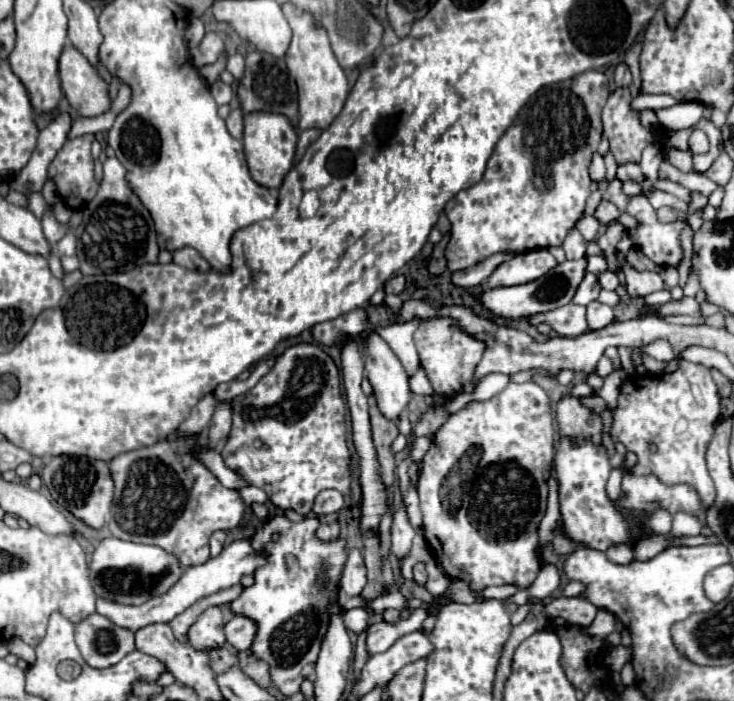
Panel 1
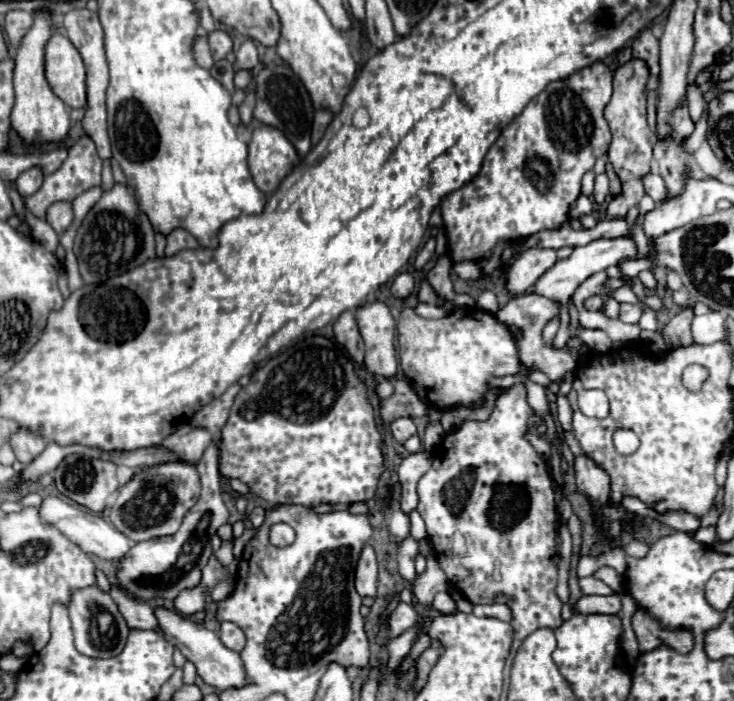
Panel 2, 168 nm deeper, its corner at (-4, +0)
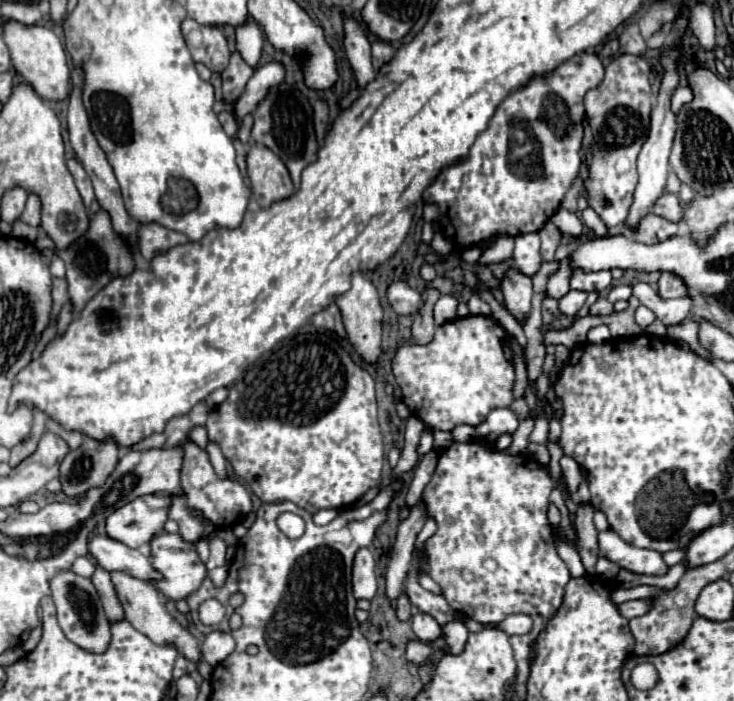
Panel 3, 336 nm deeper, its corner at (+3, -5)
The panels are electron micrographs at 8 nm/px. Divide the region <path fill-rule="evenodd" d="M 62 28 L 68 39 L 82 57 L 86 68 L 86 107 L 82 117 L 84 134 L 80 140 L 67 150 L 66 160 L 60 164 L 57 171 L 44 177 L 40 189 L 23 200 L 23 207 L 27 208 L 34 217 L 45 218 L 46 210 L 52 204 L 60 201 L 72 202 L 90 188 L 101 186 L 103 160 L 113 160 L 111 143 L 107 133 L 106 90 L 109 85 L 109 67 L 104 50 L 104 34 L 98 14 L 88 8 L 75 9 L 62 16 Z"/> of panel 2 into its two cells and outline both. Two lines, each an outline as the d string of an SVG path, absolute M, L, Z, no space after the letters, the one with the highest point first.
M88 8L75 9L65 13L61 21L64 21L64 27L66 27L66 29L62 28L64 33L67 34L72 45L80 53L86 68L86 107L81 124L84 134L95 143L98 156L101 159L112 161L113 156L107 133L107 109L105 106L106 90L108 90L109 85L109 67L104 50L104 34L98 14L94 13L94 11L89 11Z
M83 134L80 140L67 150L66 160L60 164L57 171L44 177L40 189L23 200L23 207L27 208L34 217L45 218L46 210L52 204L60 201L72 202L90 188L101 186L101 174L103 170L103 159L98 156L95 143L87 135Z

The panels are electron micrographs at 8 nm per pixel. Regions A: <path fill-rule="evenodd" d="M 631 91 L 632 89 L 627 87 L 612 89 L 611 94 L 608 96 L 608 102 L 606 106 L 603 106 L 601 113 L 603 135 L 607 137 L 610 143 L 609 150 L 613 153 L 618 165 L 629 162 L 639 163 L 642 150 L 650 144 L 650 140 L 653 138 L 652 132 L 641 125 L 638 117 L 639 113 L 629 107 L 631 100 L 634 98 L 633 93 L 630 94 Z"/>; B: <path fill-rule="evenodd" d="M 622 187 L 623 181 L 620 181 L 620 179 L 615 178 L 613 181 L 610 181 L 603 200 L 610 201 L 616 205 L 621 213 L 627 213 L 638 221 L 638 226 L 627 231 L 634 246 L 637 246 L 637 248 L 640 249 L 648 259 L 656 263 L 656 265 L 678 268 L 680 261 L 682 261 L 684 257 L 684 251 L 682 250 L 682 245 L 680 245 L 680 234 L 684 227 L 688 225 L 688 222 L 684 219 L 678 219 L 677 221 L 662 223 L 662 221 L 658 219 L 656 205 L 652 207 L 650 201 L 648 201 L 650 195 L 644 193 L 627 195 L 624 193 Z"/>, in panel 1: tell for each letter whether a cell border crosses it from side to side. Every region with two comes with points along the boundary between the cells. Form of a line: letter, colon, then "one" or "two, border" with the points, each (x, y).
A: one
B: one

